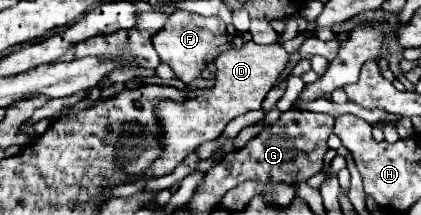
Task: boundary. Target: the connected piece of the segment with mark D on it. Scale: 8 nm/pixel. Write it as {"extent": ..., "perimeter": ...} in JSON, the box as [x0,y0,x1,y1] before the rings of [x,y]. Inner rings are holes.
{"extent":[143,40,289,176],"perimeter":[[[253,40],[245,42],[241,50],[227,50],[215,58],[217,76],[213,88],[203,88],[187,94],[183,104],[165,100],[157,106],[157,116],[163,128],[161,144],[163,154],[145,170],[143,176],[165,176],[173,172],[191,152],[195,152],[203,142],[219,138],[227,122],[249,110],[259,110],[269,88],[279,80],[279,74],[289,62],[289,52],[281,44],[261,46]]]}

